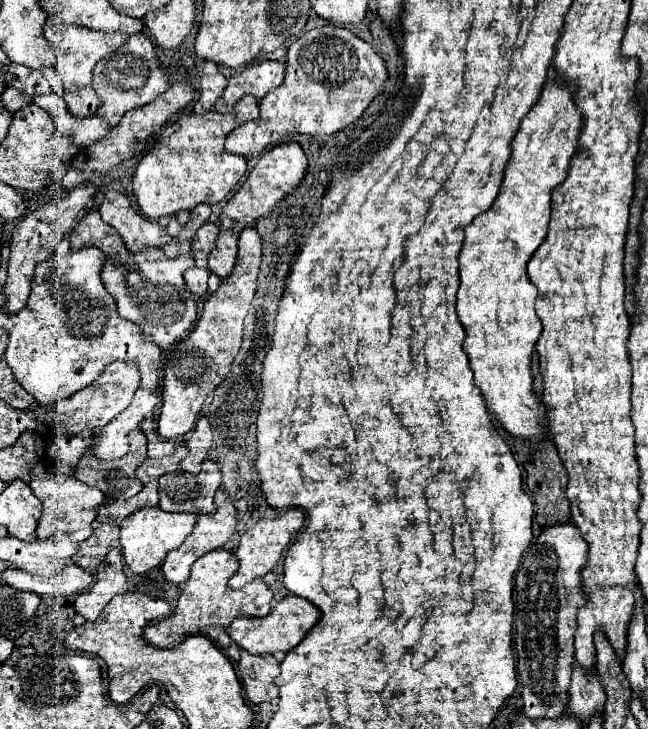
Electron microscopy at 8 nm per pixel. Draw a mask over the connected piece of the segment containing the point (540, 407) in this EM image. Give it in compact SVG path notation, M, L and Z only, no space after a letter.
M548 76L544 86L542 86L542 92L540 92L540 98L538 102L532 106L532 110L522 118L522 126L520 126L520 132L516 134L514 142L512 142L512 158L506 166L506 172L504 172L504 180L502 180L502 186L500 186L500 194L498 198L494 200L494 204L482 212L480 216L476 216L472 220L472 224L466 230L466 238L464 238L464 246L460 250L460 288L458 288L458 296L456 296L456 312L458 312L458 318L466 330L466 340L464 340L464 352L468 354L468 360L470 360L470 368L474 372L474 384L482 390L482 396L486 400L486 406L488 406L488 412L494 412L494 416L502 422L502 426L514 434L514 436L522 436L526 440L532 440L534 444L540 440L542 436L542 420L544 420L544 414L546 414L546 408L544 404L540 402L540 398L534 396L532 392L532 374L530 374L530 356L534 352L534 344L542 332L542 324L534 312L534 302L536 302L536 288L532 286L532 282L528 280L528 274L526 274L526 264L528 260L532 258L532 252L536 252L536 248L544 242L546 234L548 234L548 218L550 218L550 194L554 190L554 186L562 184L568 176L568 170L570 170L570 158L574 156L576 148L578 148L578 136L580 136L580 130L582 130L582 114L580 110L576 108L574 104L574 86L568 82L568 80L562 80L560 76Z

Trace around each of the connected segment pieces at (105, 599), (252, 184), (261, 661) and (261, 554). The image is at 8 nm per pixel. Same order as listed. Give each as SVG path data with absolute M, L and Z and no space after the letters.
M119 547L113 548L98 566L96 582L92 588L76 596L74 608L80 616L88 622L96 620L104 606L116 596L126 592L126 574L124 574L124 560Z
M288 142L288 144L280 144L268 152L264 152L258 160L258 164L254 166L254 170L248 174L248 180L242 184L242 188L226 202L222 214L220 214L220 234L218 234L218 244L216 250L210 254L208 258L208 268L212 274L226 278L234 264L236 264L236 254L238 254L238 236L240 232L250 226L256 218L264 216L266 212L270 212L282 198L286 198L290 192L294 192L294 188L298 188L306 176L306 168L308 168L308 160L306 154L302 152L300 144L296 142Z
M242 650L238 670L244 684L244 692L250 702L262 704L278 698L278 688L272 680L280 674L280 664L272 654L254 656Z
M294 508L294 510L286 510L280 518L276 520L260 520L254 528L250 528L238 544L236 556L240 560L240 568L238 572L230 578L228 586L230 588L242 588L244 584L252 582L254 578L264 578L268 572L272 572L280 560L280 556L290 548L290 544L294 542L294 536L304 528L306 522L305 515L302 510Z

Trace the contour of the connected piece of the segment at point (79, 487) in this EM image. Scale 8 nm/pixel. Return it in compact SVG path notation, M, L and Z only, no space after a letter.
M36 464L32 468L32 482L30 482L32 492L36 494L36 498L42 502L42 518L38 522L38 538L46 540L56 532L64 532L68 536L72 536L76 542L86 540L92 534L92 522L98 516L98 508L102 504L106 504L104 494L88 484L82 484L80 480L76 480L74 476L66 476L62 472L58 472L56 468L48 468L44 464Z

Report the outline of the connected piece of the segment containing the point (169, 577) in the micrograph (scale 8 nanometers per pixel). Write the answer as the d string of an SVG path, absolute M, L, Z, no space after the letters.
M218 490L218 492L216 492L216 512L214 512L212 516L198 516L198 522L196 522L194 532L184 540L184 544L182 544L178 550L174 550L174 552L170 552L170 554L166 556L166 560L164 560L164 564L162 564L162 572L164 572L166 582L176 584L176 586L182 584L182 582L186 582L188 576L190 576L192 564L194 564L200 556L204 556L204 554L216 550L216 548L224 546L224 544L228 542L228 538L234 534L234 530L236 530L236 510L234 510L230 498L228 498L222 490Z

